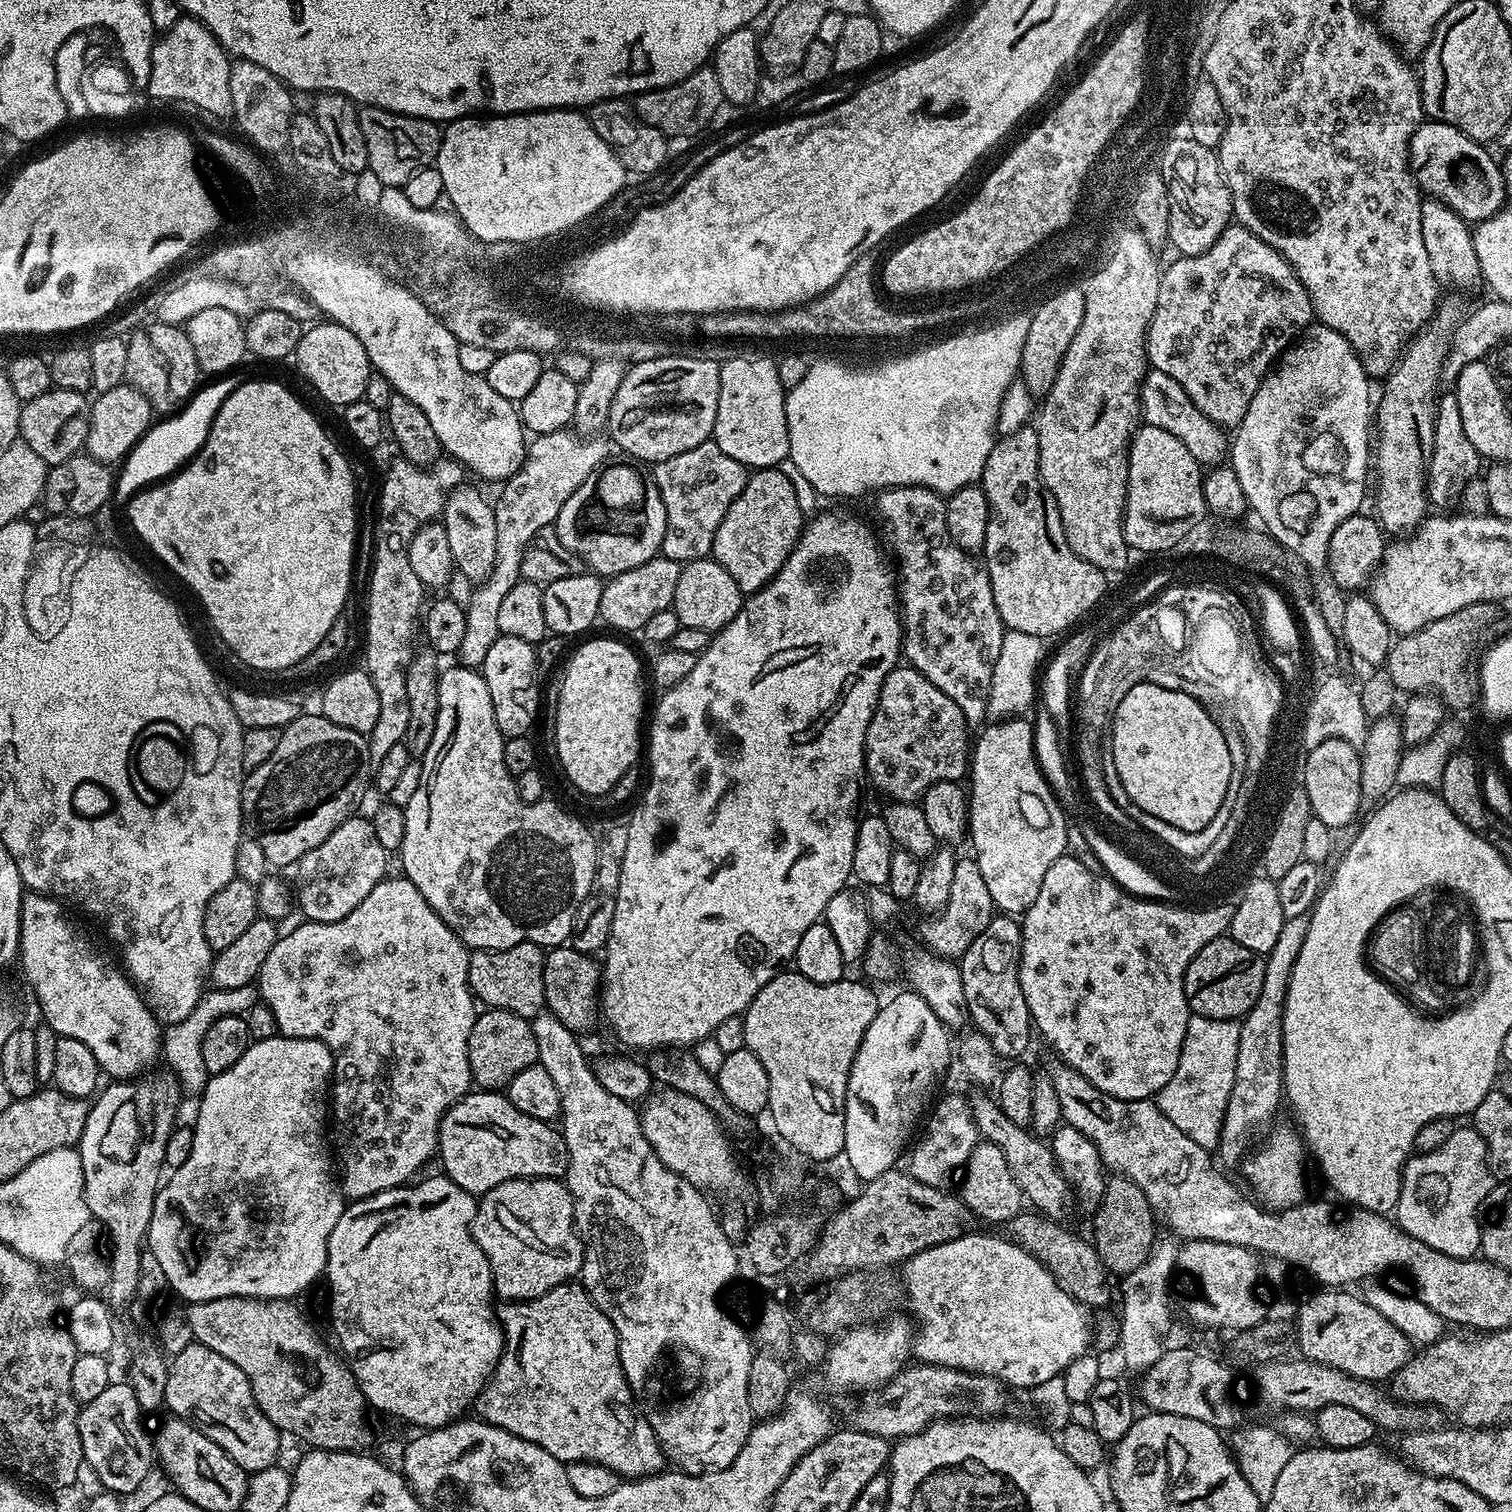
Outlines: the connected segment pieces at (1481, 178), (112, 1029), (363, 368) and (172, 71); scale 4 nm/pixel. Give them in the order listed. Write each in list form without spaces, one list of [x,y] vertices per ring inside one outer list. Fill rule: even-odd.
[[[1441,120],[1421,124],[1408,147],[1408,167],[1421,193],[1441,200],[1472,226],[1498,214],[1504,204],[1504,173],[1498,160],[1484,148],[1481,141],[1471,140],[1462,130]]]
[[[29,891],[22,902],[18,962],[24,966],[28,984],[40,1003],[43,1023],[49,1024],[57,1037],[78,1038],[78,1042],[82,1042],[82,1046],[87,1046],[90,1054],[94,1054],[105,1077],[112,1076],[108,1078],[116,1082],[139,1078],[153,1067],[151,1064],[155,1062],[156,1055],[157,1058],[161,1055],[162,1025],[145,1004],[140,989],[82,933],[76,932],[64,908],[65,905],[55,896],[43,896],[41,892]]]
[[[316,322],[301,335],[294,353],[300,372],[312,383],[312,388],[328,404],[343,406],[364,399],[366,382],[374,371],[368,360],[366,346],[342,326],[331,322]]]
[[[182,16],[174,28],[161,35],[152,47],[151,54],[151,76],[146,89],[156,100],[181,100],[184,104],[193,104],[212,116],[228,116],[232,110],[230,102],[230,68],[231,57],[213,34],[200,20],[189,16]]]

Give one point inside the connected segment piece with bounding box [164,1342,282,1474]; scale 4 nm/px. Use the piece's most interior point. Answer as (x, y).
(202, 1388)

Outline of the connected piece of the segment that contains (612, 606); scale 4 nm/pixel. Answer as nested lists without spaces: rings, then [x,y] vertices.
[[[661,554],[634,570],[626,570],[611,577],[604,584],[599,619],[605,620],[610,627],[617,628],[620,632],[639,633],[646,626],[646,622],[654,618],[654,614],[671,608],[678,590],[681,567],[681,561],[668,560]]]

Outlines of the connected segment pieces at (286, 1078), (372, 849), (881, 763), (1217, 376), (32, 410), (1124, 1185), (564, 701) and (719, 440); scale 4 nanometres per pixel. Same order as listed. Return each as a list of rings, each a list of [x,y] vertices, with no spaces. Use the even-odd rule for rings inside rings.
[[[271,1034],[265,1040],[253,1039],[249,1043],[247,1050],[242,1054],[242,1058],[238,1058],[238,1062],[234,1062],[234,1066],[230,1066],[230,1070],[222,1070],[215,1073],[207,1081],[203,1091],[199,1093],[200,1109],[196,1112],[196,1124],[192,1128],[194,1134],[194,1146],[190,1146],[190,1158],[186,1158],[186,1162],[182,1162],[182,1166],[178,1166],[172,1173],[172,1177],[163,1181],[162,1187],[156,1193],[156,1201],[154,1202],[154,1210],[150,1218],[150,1226],[146,1237],[147,1251],[154,1254],[154,1258],[158,1258],[158,1263],[162,1265],[162,1270],[166,1270],[166,1278],[168,1279],[168,1288],[176,1291],[178,1295],[188,1304],[201,1304],[202,1302],[210,1302],[218,1298],[234,1298],[241,1296],[247,1300],[287,1300],[291,1301],[292,1296],[296,1296],[299,1292],[304,1292],[316,1279],[325,1275],[328,1266],[328,1239],[334,1230],[334,1226],[342,1218],[346,1207],[346,1197],[342,1191],[341,1185],[332,1181],[332,1168],[334,1172],[334,1160],[330,1155],[330,1136],[324,1133],[324,1123],[330,1120],[330,1081],[334,1076],[334,1061],[332,1059],[332,1051],[325,1046],[321,1040],[303,1040],[302,1038],[292,1038],[291,1036],[282,1036],[279,1034]]]
[[[360,814],[349,816],[346,822],[342,822],[342,826],[338,826],[338,830],[334,830],[334,834],[330,834],[330,838],[326,838],[326,842],[322,842],[322,846],[314,846],[314,850],[307,852],[295,865],[294,900],[298,908],[304,911],[303,919],[313,924],[329,924],[346,918],[346,914],[358,907],[362,898],[366,898],[366,894],[370,894],[370,890],[374,890],[374,886],[385,879],[388,860],[390,854],[382,842],[378,842],[378,834],[374,834],[371,819],[364,817],[363,820]]]
[[[898,666],[884,679],[876,701],[870,726],[864,739],[864,766],[867,779],[880,792],[885,792],[892,802],[916,802],[924,791],[939,780],[965,779],[970,768],[970,725],[968,719],[954,706],[938,686],[934,686],[919,670],[911,666]]]
[[[1232,222],[1210,250],[1197,256],[1180,256],[1161,271],[1158,302],[1144,339],[1146,360],[1155,371],[1178,382],[1188,395],[1187,400],[1203,416],[1225,430],[1232,430],[1242,422],[1255,391],[1270,369],[1313,320],[1312,298],[1286,258],[1274,246]]]
[[[53,387],[52,391],[21,407],[19,439],[28,444],[45,464],[61,464],[85,447],[91,421],[92,405],[85,393]]]
[[[1116,1174],[1107,1179],[1104,1196],[1092,1219],[1094,1219],[1095,1232],[1092,1238],[1095,1248],[1111,1275],[1123,1276],[1138,1268],[1155,1245],[1153,1210],[1141,1188],[1134,1186],[1124,1176]]]
[[[588,640],[572,654],[567,657],[568,669],[556,700],[556,756],[569,782],[578,791],[603,798],[618,778],[634,767],[636,755],[642,752],[640,715],[644,712],[644,692],[640,689],[640,660],[635,650],[620,640]]]
[[[736,356],[720,364],[718,414],[714,418],[711,439],[730,458],[742,462],[749,470],[774,468],[789,459],[788,423],[784,397],[775,359],[768,356]]]

